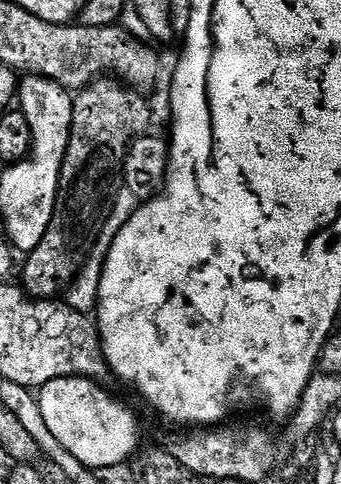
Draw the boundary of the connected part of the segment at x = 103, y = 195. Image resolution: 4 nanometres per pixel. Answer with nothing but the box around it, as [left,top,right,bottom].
[20,78,153,300]

